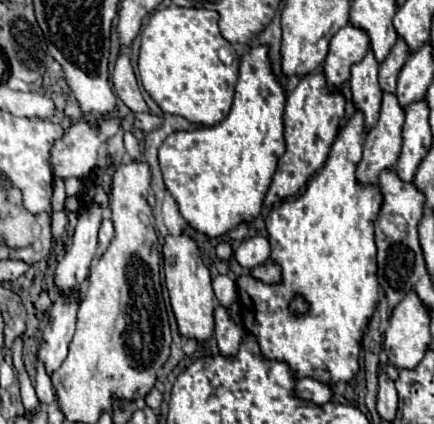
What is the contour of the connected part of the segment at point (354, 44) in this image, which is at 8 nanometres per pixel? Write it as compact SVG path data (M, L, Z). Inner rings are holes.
M345 25L333 35L323 65L329 91L339 91L349 81L351 65L359 63L367 51L369 51L367 33L355 29L353 25Z

